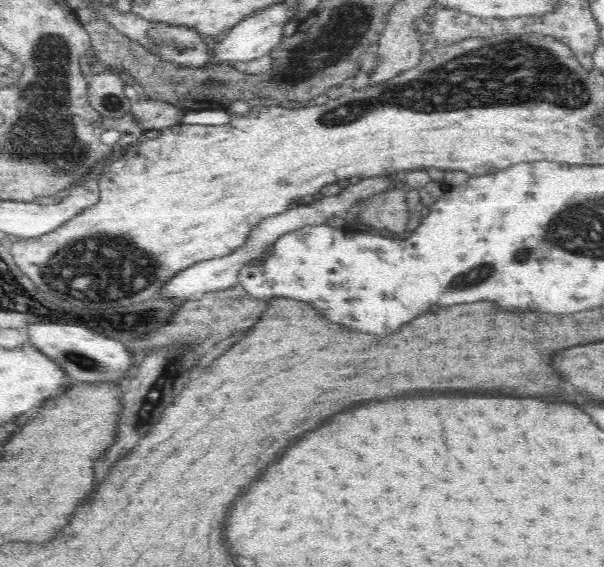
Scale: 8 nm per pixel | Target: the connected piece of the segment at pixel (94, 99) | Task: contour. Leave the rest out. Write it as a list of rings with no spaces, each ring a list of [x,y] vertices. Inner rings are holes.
[[[106,68],[105,72],[91,77],[87,84],[87,98],[102,119],[122,119],[129,115],[134,100],[124,95],[124,82],[117,71]]]

